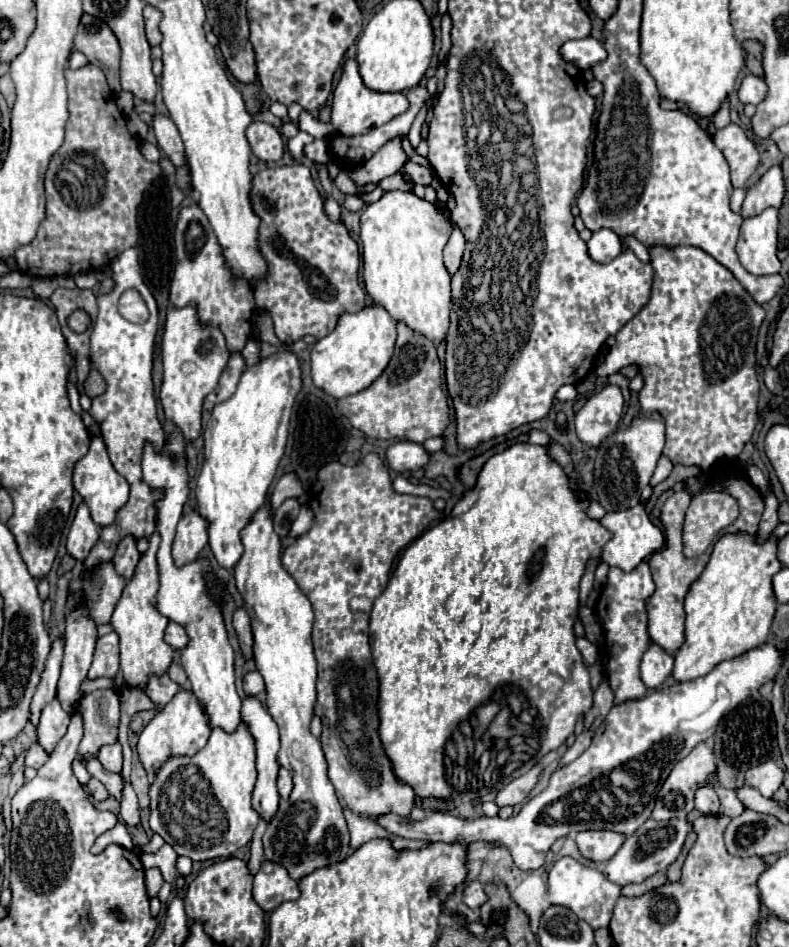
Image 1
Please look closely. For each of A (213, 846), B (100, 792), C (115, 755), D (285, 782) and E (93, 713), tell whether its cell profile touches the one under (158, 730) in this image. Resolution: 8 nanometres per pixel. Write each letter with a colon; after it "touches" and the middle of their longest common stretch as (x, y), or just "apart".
A: touches (183, 755)
B: apart
C: apart
D: apart
E: apart

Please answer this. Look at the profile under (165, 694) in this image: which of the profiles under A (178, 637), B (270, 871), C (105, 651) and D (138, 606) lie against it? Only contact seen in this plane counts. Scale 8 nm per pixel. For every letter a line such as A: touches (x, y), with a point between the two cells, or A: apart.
A: apart
B: apart
C: apart
D: touches (152, 675)

